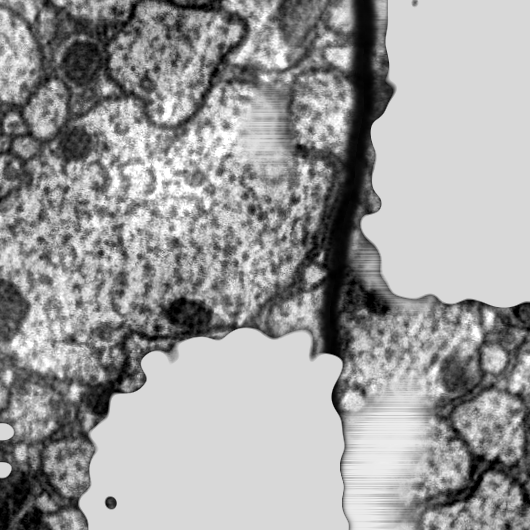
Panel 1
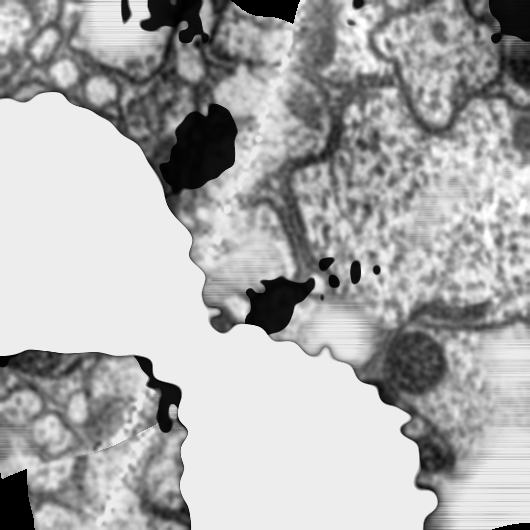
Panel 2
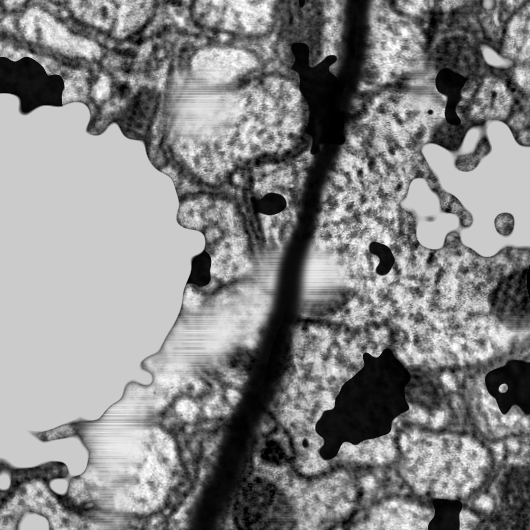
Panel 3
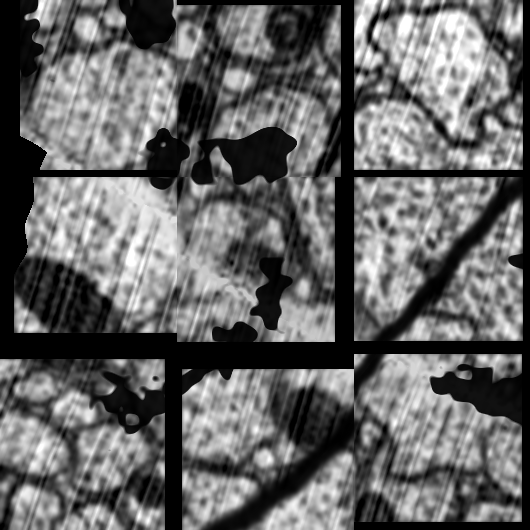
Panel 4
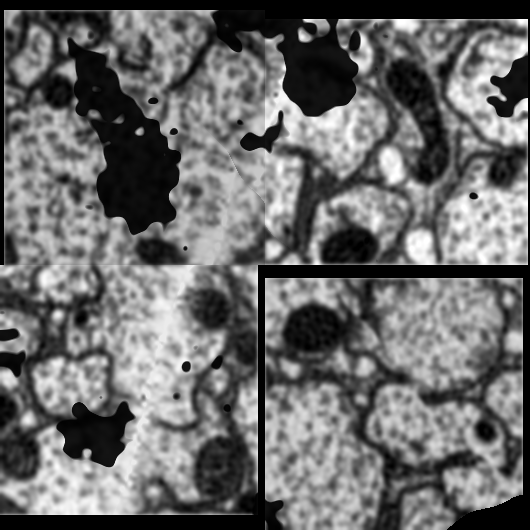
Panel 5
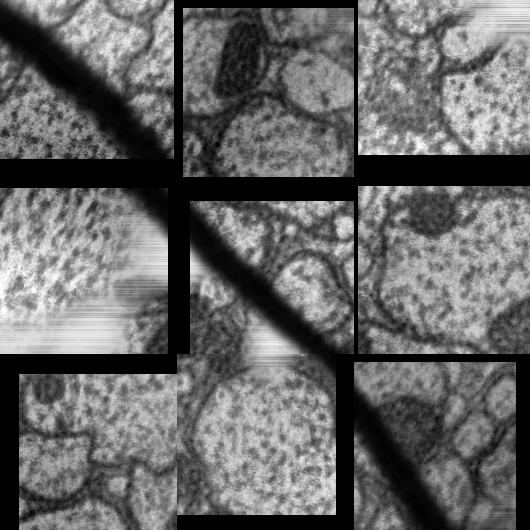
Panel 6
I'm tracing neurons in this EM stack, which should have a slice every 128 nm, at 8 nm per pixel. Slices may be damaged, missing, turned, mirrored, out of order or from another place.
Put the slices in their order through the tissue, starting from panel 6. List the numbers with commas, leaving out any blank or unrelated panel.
6, 2, 3, 1, 5, 4

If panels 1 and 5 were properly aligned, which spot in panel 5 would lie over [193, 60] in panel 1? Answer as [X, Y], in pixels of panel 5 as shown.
[192, 25]

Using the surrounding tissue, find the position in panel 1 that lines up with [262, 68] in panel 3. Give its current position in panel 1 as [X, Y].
[335, 65]

